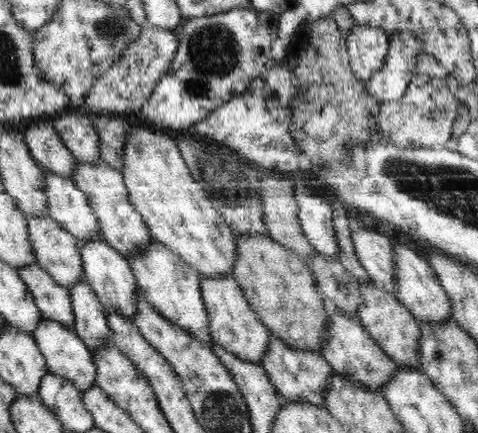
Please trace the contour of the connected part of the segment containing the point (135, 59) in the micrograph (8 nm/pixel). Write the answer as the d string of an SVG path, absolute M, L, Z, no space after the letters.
M148 24L142 26L140 34L120 54L120 58L106 71L100 73L93 82L82 109L85 113L100 112L118 118L130 112L138 113L152 94L157 82L168 72L172 59L176 56L178 44L180 39L176 30L166 30Z

